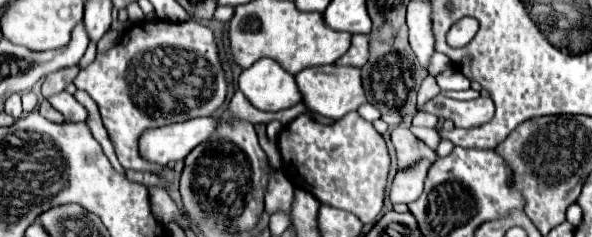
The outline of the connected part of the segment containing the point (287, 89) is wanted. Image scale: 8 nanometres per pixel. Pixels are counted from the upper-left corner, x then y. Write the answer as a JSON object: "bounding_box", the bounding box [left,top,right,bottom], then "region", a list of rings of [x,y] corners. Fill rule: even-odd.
{"bounding_box":[238,58,302,112],"region":[[[262,58],[242,70],[238,90],[254,108],[264,112],[278,112],[302,102],[294,76],[270,58]]]}

